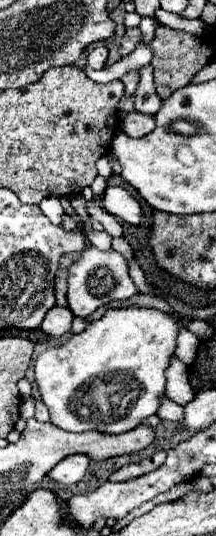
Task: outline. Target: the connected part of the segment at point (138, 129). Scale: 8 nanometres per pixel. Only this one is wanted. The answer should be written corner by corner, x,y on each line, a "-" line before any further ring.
128,112
128,114
124,116
124,120
120,122
122,132
126,132
126,134
132,136
132,138
140,138
140,136
152,132
154,126
156,126
154,116
142,114
142,112

